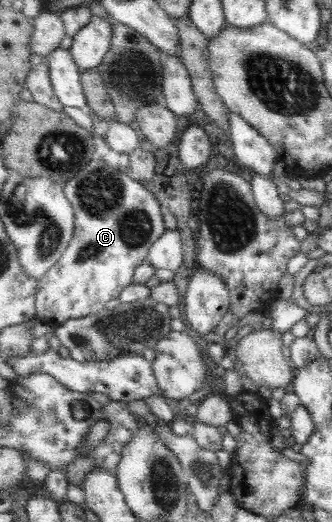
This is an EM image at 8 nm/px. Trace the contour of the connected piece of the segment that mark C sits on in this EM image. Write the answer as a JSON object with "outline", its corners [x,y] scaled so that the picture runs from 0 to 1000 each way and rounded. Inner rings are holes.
{"outline":[[[280,305],[232,337],[199,349],[193,364],[229,410],[226,448],[178,502],[114,536],[108,605],[136,621],[187,623],[217,609],[250,609],[313,596],[328,575],[358,573],[370,554],[404,542],[416,510],[443,502],[464,464],[503,441],[473,377],[425,347],[401,341],[407,337],[389,337],[380,326],[358,328],[313,307]]]}

